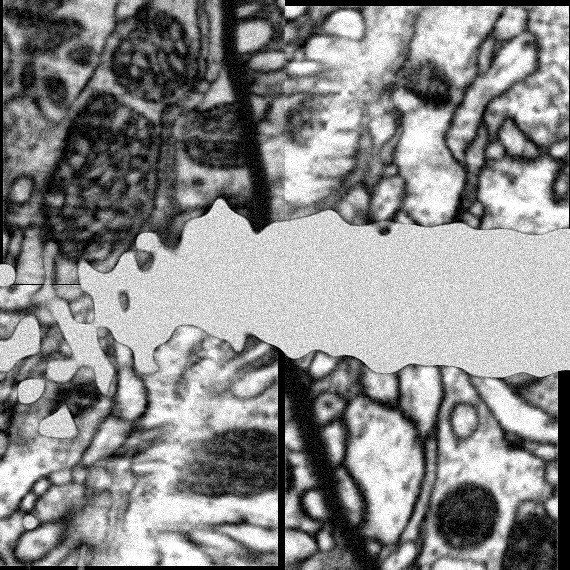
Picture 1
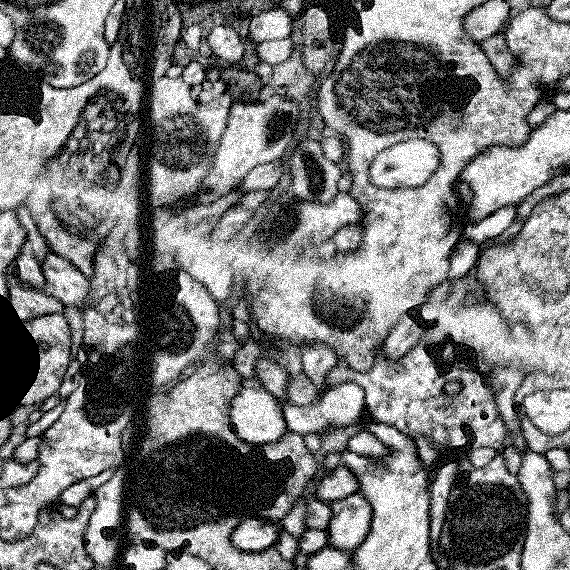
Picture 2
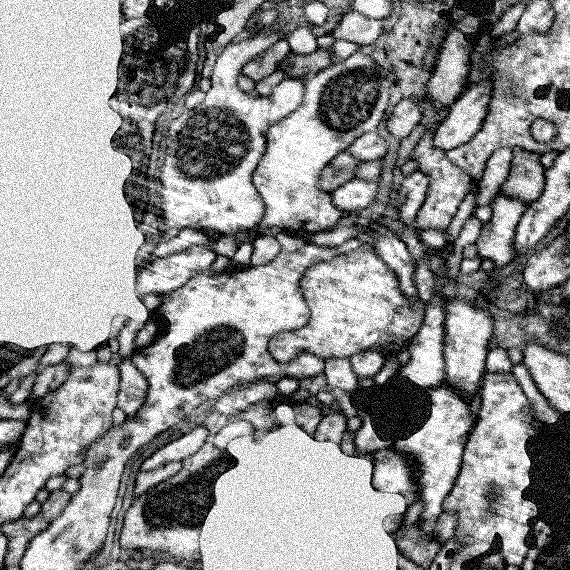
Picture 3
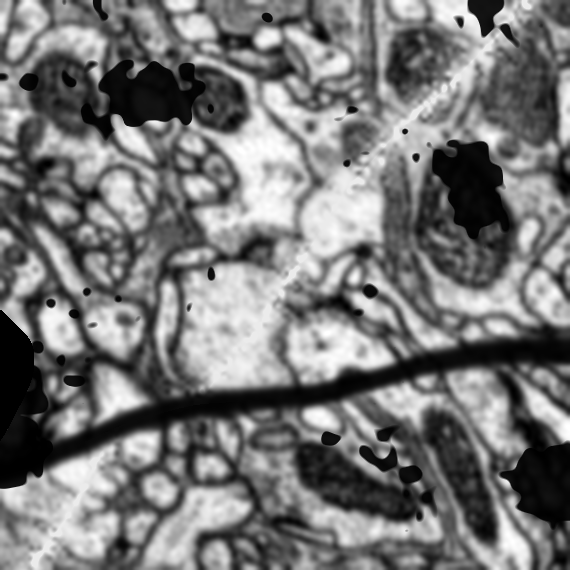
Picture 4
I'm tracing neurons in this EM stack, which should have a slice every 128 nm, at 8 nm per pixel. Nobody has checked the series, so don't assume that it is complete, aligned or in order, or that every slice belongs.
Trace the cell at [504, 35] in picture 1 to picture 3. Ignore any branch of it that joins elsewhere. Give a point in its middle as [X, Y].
[539, 16]

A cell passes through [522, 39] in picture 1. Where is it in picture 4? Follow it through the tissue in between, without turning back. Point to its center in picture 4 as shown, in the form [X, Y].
[129, 137]

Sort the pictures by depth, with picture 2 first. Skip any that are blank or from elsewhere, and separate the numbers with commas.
2, 1, 3, 4

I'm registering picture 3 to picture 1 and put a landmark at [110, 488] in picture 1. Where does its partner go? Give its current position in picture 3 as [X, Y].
[111, 500]

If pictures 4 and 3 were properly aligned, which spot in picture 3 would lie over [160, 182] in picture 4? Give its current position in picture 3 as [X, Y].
[417, 178]

